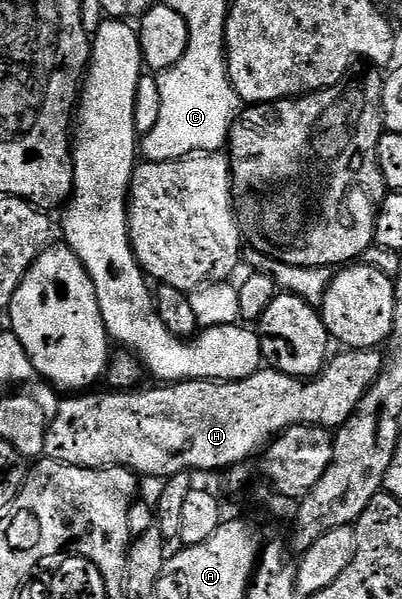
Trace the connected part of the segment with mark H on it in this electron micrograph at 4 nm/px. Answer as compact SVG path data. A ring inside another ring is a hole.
M355 349L352 351L341 351L345 353L341 353L337 358L334 356L332 360L326 364L325 368L321 370L320 373L317 374L316 377L312 379L302 379L299 377L292 377L291 375L287 375L286 373L281 373L277 369L272 367L262 367L257 370L256 373L251 374L247 379L243 379L242 381L183 381L180 383L169 383L164 387L157 387L161 389L145 389L146 387L138 388L136 391L104 391L105 393L97 394L93 392L97 391L85 391L80 395L69 395L69 397L60 402L58 404L57 410L55 411L55 415L49 421L49 429L45 433L45 452L44 456L48 458L50 461L58 461L59 463L63 463L64 465L78 465L79 467L83 467L84 469L103 469L106 467L124 467L127 469L132 469L134 473L140 475L142 478L145 477L161 477L160 479L168 479L174 477L176 473L188 473L190 471L198 471L197 469L225 469L228 470L230 467L237 467L237 464L240 461L245 461L249 456L252 455L253 452L258 449L258 451L264 450L266 446L268 446L269 442L273 440L275 437L280 437L282 433L285 432L286 429L289 429L293 425L321 425L324 429L328 429L330 431L336 431L341 428L342 423L346 421L351 414L357 410L357 405L363 399L363 395L370 389L371 386L375 383L375 379L381 373L381 366L383 364L383 357L377 349Z

